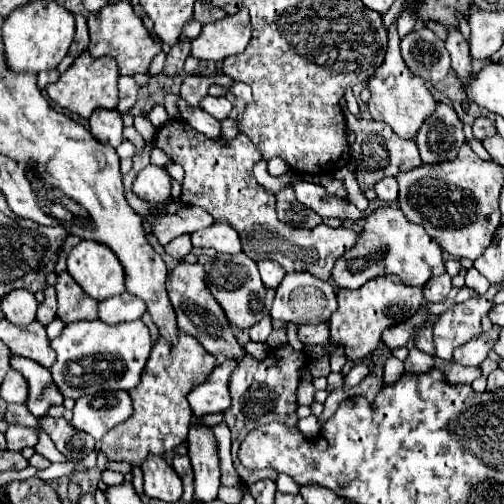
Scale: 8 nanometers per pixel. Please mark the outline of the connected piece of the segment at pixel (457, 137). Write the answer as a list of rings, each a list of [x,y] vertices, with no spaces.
[[[439,103],[435,115],[431,115],[431,119],[419,129],[415,143],[423,163],[453,161],[459,147],[465,143],[463,123],[449,105]]]

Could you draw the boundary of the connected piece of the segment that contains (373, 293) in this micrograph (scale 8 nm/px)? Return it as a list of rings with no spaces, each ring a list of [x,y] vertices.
[[[383,275],[379,279],[371,279],[359,291],[339,291],[337,293],[339,307],[329,319],[331,339],[345,347],[347,359],[361,361],[369,357],[381,343],[381,333],[387,327],[409,319],[423,305],[423,287],[409,287],[401,283],[397,275]]]

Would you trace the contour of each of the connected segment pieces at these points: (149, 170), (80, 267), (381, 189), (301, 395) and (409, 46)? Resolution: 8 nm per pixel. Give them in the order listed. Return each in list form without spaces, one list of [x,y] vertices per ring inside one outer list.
[[[149,165],[137,175],[137,179],[133,183],[133,191],[143,201],[159,205],[171,197],[171,181],[173,179],[167,173],[167,169],[157,167],[157,165]]]
[[[81,241],[75,245],[67,257],[67,271],[95,301],[103,301],[125,291],[121,263],[101,243]]]
[[[393,177],[381,179],[381,181],[375,185],[375,193],[377,193],[377,197],[379,197],[381,201],[387,201],[387,203],[395,201],[397,195],[399,195],[399,191],[397,191],[397,181],[395,181]]]
[[[301,381],[299,389],[297,389],[297,401],[299,405],[311,405],[313,403],[313,395],[315,395],[315,387],[311,381]]]
[[[427,27],[409,33],[401,41],[401,55],[409,71],[427,81],[441,81],[451,69],[445,43]]]

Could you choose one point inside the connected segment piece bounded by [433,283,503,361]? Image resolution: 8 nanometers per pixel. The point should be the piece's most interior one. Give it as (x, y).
(459, 325)

